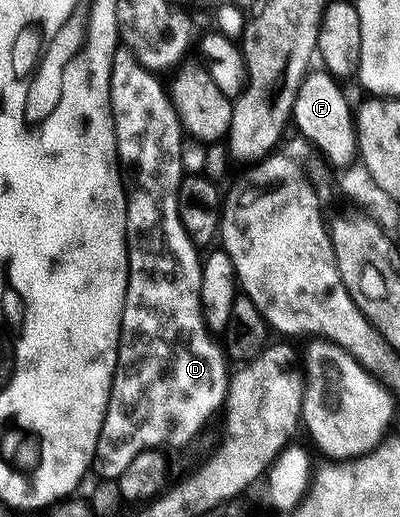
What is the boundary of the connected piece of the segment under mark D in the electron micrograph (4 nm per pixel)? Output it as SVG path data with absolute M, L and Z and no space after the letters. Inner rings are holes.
M120 46L115 49L113 54L113 62L111 63L111 81L109 82L109 94L111 95L111 113L113 114L113 122L115 123L115 145L119 151L119 163L121 165L121 171L125 181L125 187L127 189L127 293L125 294L125 306L123 307L123 317L121 318L121 334L119 335L119 357L117 358L117 366L115 367L115 373L113 374L113 382L111 383L111 393L109 394L109 402L107 403L107 409L105 410L105 418L103 419L103 425L101 426L101 434L97 438L97 446L95 447L95 458L93 461L94 471L99 471L98 474L102 479L115 480L124 470L129 466L129 462L133 462L133 458L137 458L137 454L142 452L153 452L156 450L168 450L167 448L183 448L203 427L207 424L207 419L214 414L215 411L224 407L227 399L227 387L229 381L229 371L227 372L227 364L229 365L228 357L225 355L225 349L218 339L213 335L210 328L207 326L207 319L203 317L203 307L201 306L201 274L203 273L203 265L201 263L201 252L194 242L189 238L189 234L185 234L185 226L181 222L179 217L179 187L183 181L185 175L183 167L181 166L181 146L185 139L185 129L182 124L179 123L179 116L175 112L175 107L171 104L171 97L168 89L163 86L162 80L156 73L151 72L145 66L141 66L141 62L126 46Z

